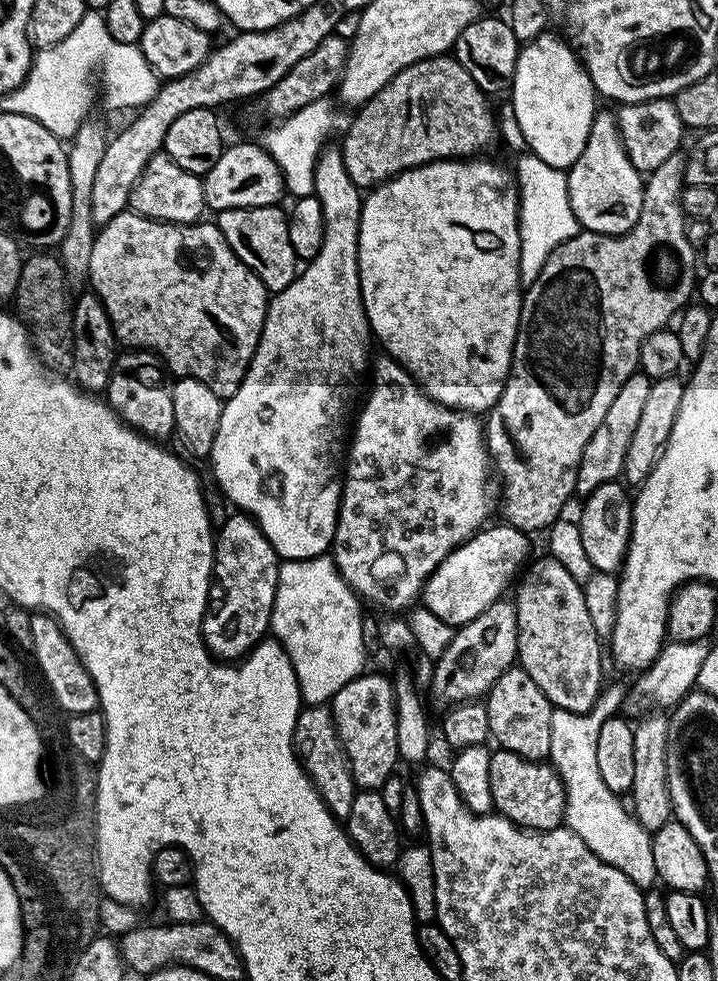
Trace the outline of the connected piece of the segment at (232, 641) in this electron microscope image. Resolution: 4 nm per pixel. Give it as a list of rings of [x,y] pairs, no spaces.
[[[247,514],[235,515],[221,528],[219,525],[214,536],[208,607],[200,624],[204,645],[221,662],[235,662],[247,656],[269,635],[281,565],[256,521]]]

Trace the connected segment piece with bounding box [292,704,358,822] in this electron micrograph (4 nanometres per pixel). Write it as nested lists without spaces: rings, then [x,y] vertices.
[[[309,704],[301,707],[292,742],[296,757],[304,767],[304,772],[311,778],[312,785],[316,787],[316,793],[322,798],[324,805],[332,811],[337,820],[347,821],[358,789],[352,778],[352,769],[348,766],[348,756],[344,753],[344,744],[340,741],[331,707],[328,704]]]

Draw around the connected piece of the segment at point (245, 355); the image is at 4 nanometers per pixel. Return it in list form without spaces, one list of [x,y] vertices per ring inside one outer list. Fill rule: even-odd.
[[[131,210],[118,213],[110,222],[104,224],[96,233],[94,250],[90,250],[90,266],[87,279],[92,280],[91,291],[106,306],[106,314],[110,318],[112,328],[116,332],[117,341],[128,348],[146,348],[156,353],[164,361],[169,373],[177,377],[189,376],[198,382],[206,382],[214,394],[218,394],[221,401],[229,400],[238,390],[238,386],[244,380],[246,370],[256,353],[256,347],[260,341],[260,335],[264,329],[264,319],[268,313],[270,293],[260,279],[252,273],[230,250],[230,246],[224,240],[222,230],[215,222],[197,222],[194,224],[164,224],[160,220],[151,220]]]

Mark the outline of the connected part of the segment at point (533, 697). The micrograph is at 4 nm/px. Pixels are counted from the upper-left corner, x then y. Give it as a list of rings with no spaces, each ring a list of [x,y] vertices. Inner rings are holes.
[[[513,666],[503,672],[486,694],[486,707],[491,739],[496,739],[503,751],[513,752],[527,760],[544,762],[549,759],[550,722],[554,707],[526,670]]]

